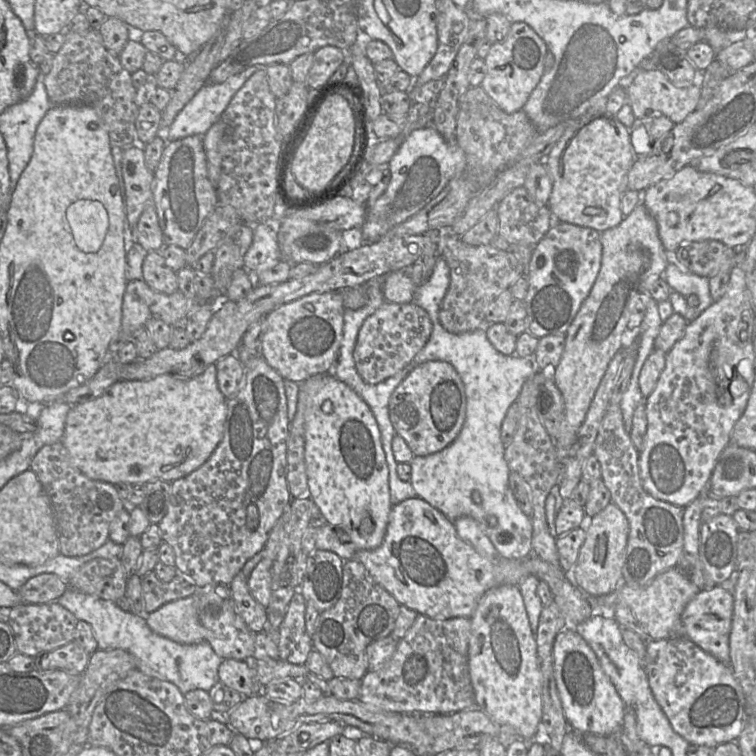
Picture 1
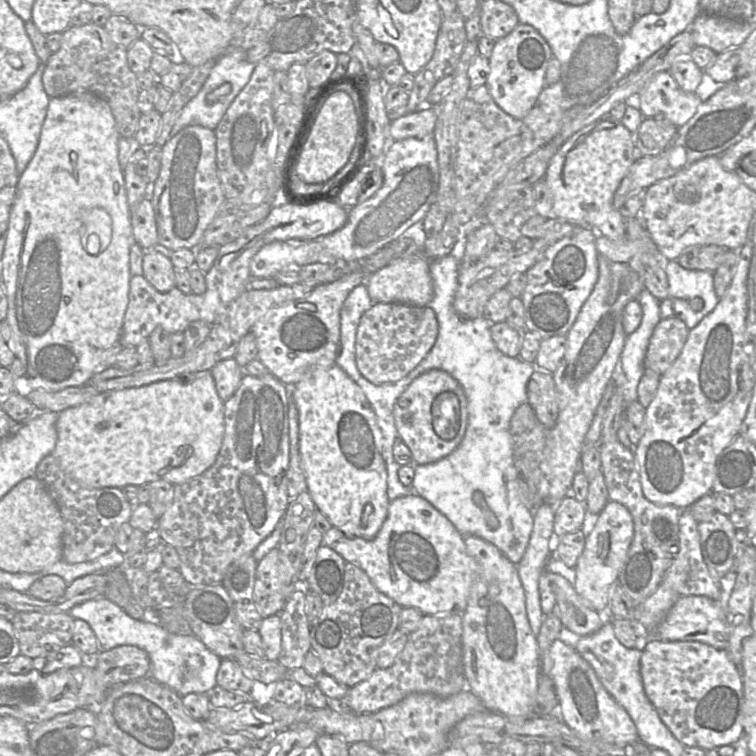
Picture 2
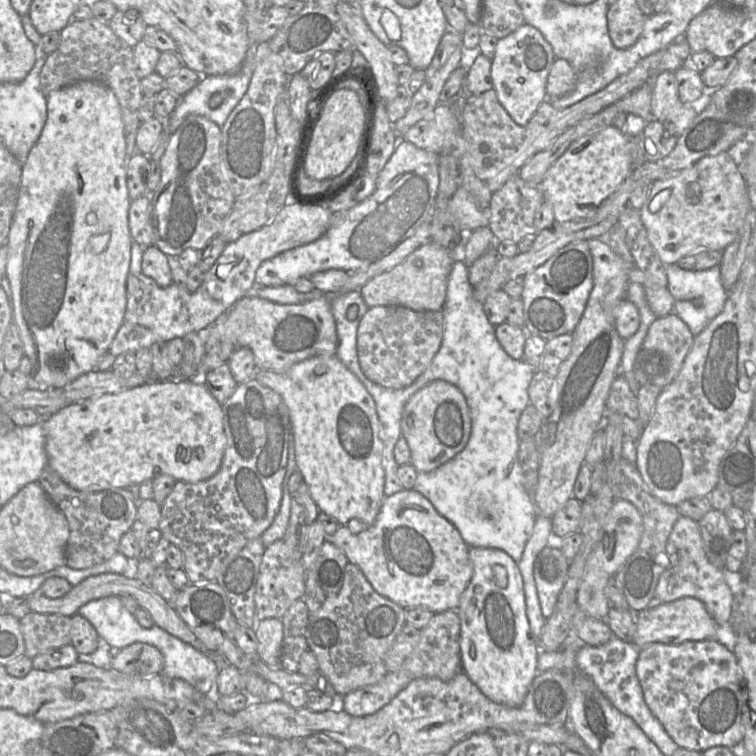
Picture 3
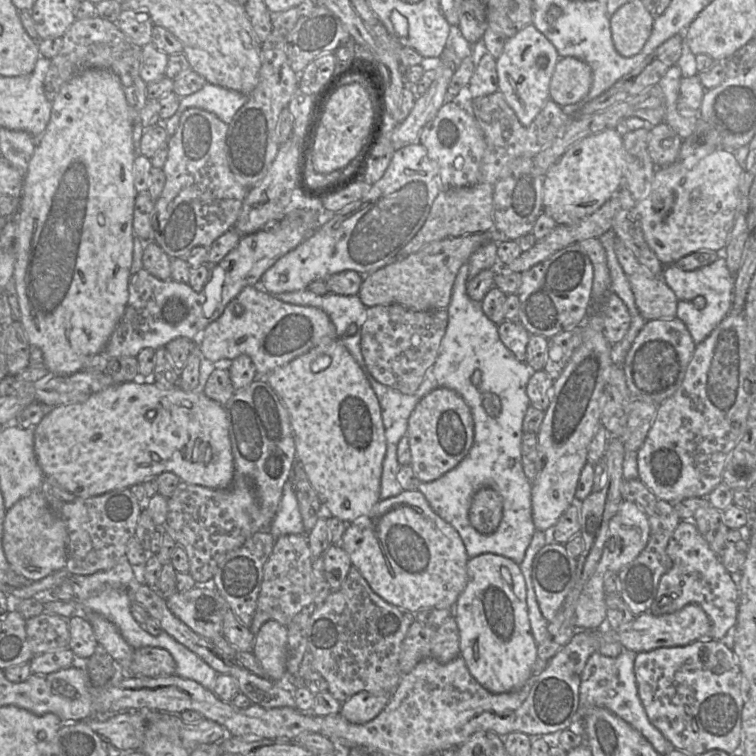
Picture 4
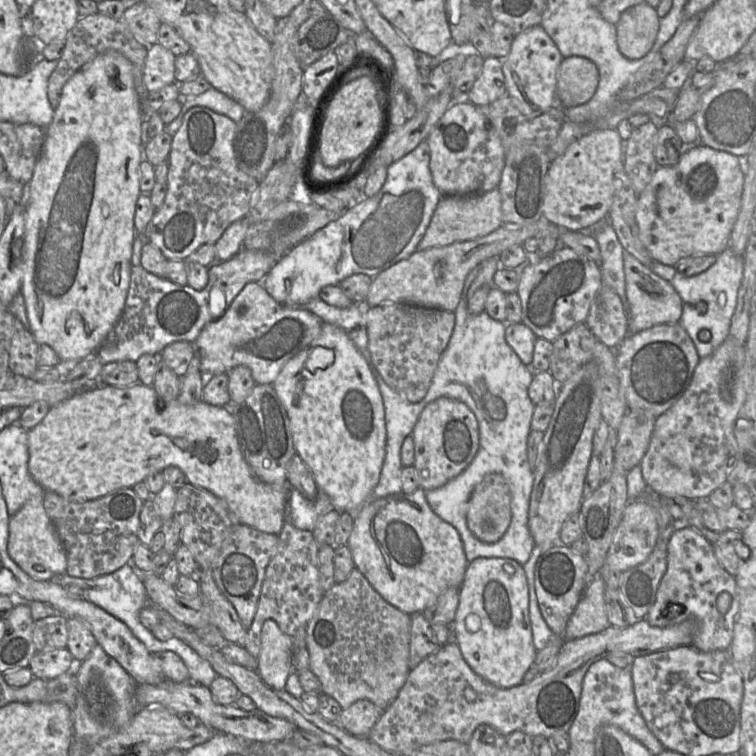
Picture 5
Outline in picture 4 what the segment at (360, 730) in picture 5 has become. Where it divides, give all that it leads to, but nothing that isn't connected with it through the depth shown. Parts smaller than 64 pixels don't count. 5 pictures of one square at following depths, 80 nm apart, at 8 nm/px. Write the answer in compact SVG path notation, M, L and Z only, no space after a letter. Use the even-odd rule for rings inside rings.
M360 691L341 703L339 713L354 724L369 722L384 709L391 695L375 695L369 691Z

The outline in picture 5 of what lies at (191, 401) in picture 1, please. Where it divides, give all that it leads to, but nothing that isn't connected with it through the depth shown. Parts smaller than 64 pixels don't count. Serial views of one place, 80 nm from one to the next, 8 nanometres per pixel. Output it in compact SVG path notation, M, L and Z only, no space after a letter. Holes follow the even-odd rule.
M140 382L128 387L97 383L50 407L41 422L28 430L31 476L45 491L55 492L70 501L85 502L122 488L132 488L149 474L176 466L185 474L188 483L224 500L234 523L279 535L285 523L290 492L288 481L265 483L255 476L240 450L235 419L229 407L213 406L203 400L185 405L175 399L159 409L158 399L152 386Z

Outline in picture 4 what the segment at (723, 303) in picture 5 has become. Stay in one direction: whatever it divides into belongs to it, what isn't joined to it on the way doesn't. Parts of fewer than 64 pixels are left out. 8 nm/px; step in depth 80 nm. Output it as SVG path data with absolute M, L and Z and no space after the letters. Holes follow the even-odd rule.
M723 255L712 264L694 271L683 271L675 264L665 266L662 279L676 295L678 299L676 317L686 325L696 345L703 342L732 309L735 275L728 270ZM698 296L705 298L704 309L698 310L691 303Z

